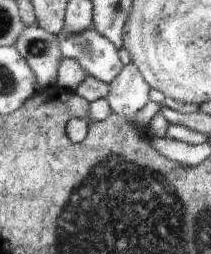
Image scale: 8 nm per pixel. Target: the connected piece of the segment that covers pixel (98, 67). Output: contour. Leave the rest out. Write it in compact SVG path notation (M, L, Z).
M95 27L67 36L61 31L57 35L57 44L62 59L73 59L79 62L87 77L93 77L110 84L124 66L119 59L119 50L101 36Z

